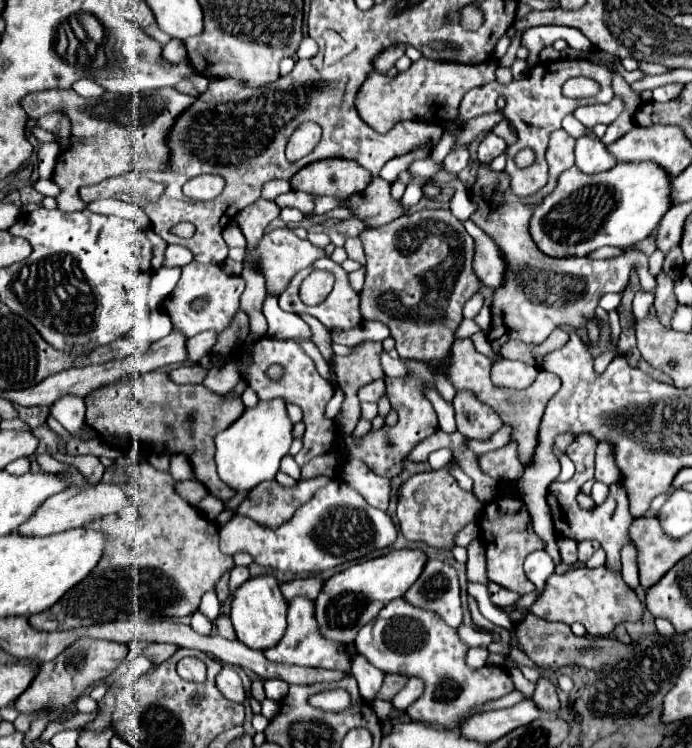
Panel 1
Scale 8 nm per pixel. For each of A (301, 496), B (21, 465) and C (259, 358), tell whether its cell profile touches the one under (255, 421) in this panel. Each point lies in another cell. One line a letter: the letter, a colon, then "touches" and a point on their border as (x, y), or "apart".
A: touches (260, 483)
B: apart
C: touches (282, 398)

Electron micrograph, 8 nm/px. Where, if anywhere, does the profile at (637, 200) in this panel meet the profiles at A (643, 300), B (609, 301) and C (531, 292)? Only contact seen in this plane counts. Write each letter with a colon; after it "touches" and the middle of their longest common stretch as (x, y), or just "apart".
A: apart
B: apart
C: touches (531, 216)

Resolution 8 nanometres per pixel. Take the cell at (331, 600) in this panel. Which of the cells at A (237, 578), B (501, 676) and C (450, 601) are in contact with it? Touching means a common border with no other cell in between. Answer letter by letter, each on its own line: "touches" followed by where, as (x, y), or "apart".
A: apart
B: touches (375, 616)
C: touches (416, 579)

